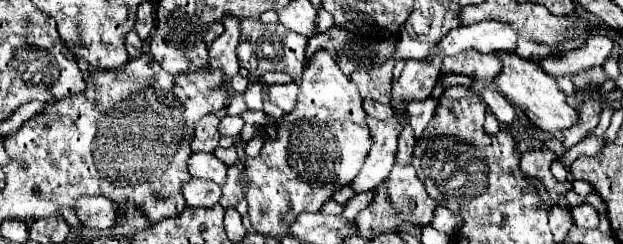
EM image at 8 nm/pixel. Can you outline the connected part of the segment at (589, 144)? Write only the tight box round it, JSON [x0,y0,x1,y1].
[561,134,605,164]

